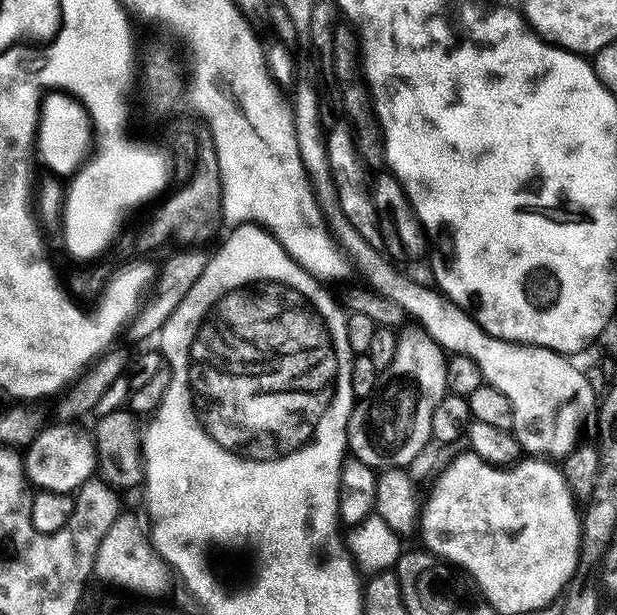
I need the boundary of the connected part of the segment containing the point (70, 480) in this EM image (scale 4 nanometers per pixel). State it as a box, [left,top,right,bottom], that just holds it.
[23,422,98,493]

